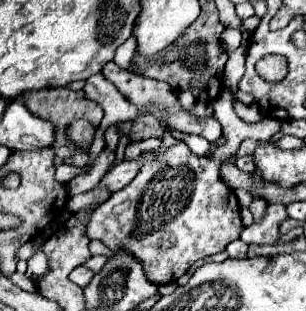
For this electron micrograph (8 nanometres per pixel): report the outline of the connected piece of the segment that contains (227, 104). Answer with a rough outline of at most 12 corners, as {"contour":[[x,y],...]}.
{"contour":[[236,98],[211,102],[223,143],[177,141],[91,213],[87,237],[123,247],[155,285],[243,231],[219,167],[243,139]]}

